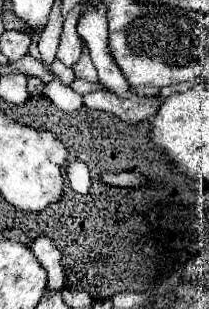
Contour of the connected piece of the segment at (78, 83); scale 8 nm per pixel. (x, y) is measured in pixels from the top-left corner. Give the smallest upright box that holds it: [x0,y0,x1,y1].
[70,78,107,95]

